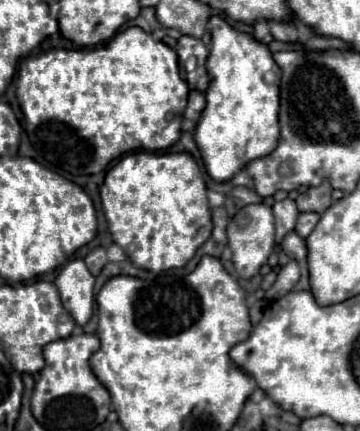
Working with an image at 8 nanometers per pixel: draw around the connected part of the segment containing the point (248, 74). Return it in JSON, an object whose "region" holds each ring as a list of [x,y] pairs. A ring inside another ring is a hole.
{"region":[[[213,16],[209,20],[211,30],[211,54],[207,58],[207,72],[211,84],[205,92],[207,106],[201,114],[201,120],[195,130],[195,142],[201,150],[205,168],[215,182],[231,180],[247,162],[271,154],[279,142],[279,84],[281,84],[281,68],[275,64],[273,54],[267,44],[255,40],[251,34],[237,32],[231,28],[221,16]]]}

